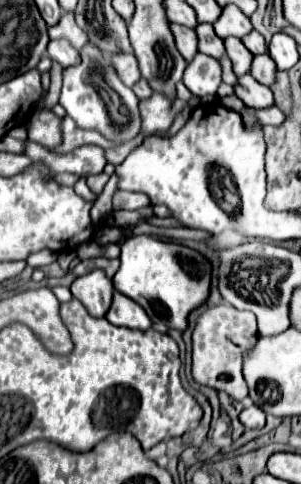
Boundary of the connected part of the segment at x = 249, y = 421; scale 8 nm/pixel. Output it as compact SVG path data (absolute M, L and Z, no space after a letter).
M251 406L239 414L239 420L245 428L263 428L265 426L265 412L257 406Z

